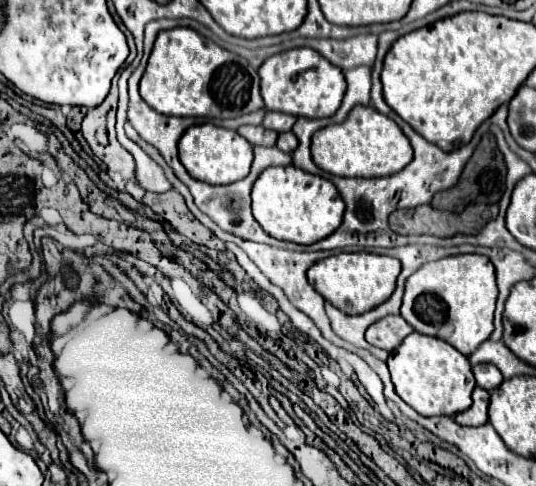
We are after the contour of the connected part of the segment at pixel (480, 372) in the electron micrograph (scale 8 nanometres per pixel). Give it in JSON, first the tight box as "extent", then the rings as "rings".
{"extent":[473,364,503,390],"rings":[[[477,364],[473,366],[473,374],[475,374],[477,384],[483,386],[485,390],[493,390],[503,382],[503,374],[493,364]]]}

